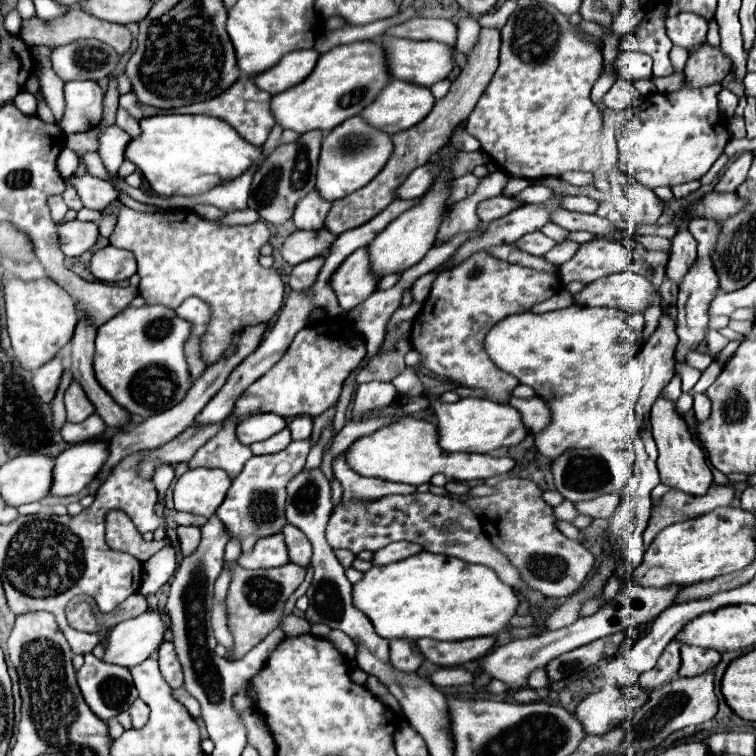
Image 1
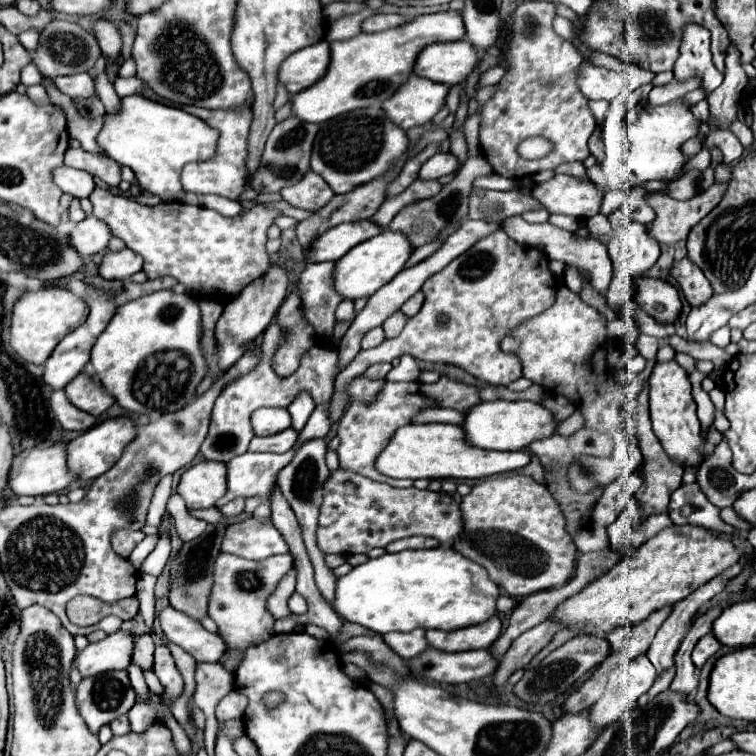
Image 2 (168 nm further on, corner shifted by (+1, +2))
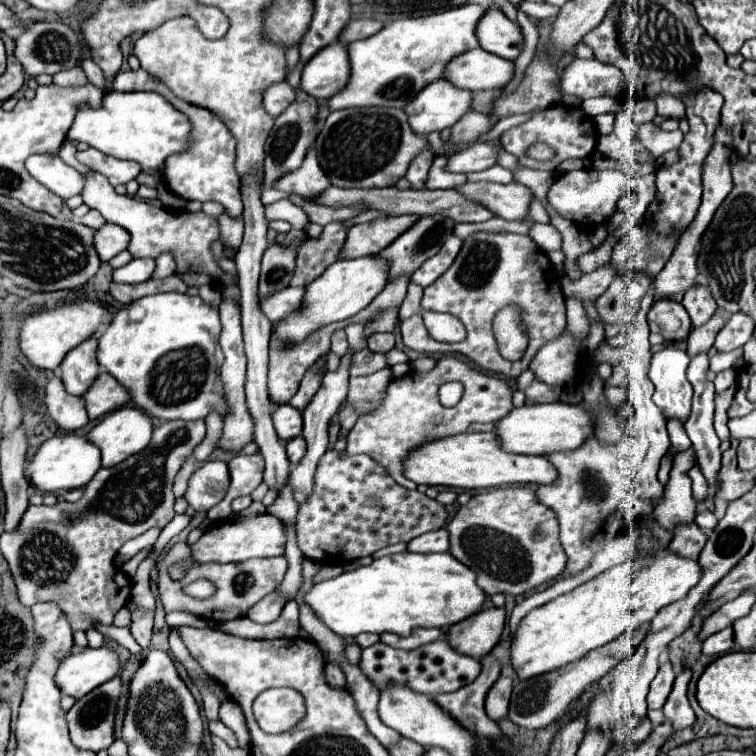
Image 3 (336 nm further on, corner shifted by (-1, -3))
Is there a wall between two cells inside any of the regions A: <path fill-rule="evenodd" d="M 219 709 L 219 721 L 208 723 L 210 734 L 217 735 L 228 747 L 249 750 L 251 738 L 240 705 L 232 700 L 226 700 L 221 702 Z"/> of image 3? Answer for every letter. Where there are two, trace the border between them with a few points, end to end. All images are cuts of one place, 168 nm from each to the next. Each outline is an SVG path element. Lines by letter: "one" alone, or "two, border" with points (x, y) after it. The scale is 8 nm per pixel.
A: two, border (219, 721), (223, 722), (234, 733), (239, 747)

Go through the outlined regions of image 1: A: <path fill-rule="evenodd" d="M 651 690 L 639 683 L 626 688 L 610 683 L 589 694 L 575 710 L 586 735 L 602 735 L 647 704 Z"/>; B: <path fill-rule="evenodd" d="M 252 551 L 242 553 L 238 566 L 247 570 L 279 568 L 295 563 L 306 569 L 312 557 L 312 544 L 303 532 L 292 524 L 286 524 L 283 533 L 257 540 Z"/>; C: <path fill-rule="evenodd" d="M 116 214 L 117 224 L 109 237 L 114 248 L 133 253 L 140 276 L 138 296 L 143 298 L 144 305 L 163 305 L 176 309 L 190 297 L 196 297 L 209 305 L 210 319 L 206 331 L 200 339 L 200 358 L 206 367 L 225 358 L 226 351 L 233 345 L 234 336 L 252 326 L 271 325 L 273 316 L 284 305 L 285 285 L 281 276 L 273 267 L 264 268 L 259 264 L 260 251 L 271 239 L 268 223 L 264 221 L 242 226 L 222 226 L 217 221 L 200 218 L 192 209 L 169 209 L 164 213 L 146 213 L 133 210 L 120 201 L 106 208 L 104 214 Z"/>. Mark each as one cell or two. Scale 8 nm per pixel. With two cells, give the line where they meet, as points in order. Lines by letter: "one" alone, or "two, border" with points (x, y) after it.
A: one
B: two, border (283, 533), (282, 536), (291, 562)
C: one

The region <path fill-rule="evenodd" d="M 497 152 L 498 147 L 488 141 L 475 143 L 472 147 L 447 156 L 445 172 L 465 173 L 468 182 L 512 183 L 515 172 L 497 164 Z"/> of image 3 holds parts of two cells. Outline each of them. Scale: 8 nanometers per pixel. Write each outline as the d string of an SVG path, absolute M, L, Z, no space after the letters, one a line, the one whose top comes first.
M488 141L475 143L472 147L447 156L448 163L444 167L445 172L467 174L488 169L497 164L497 152L498 147Z
M494 164L488 169L466 174L468 182L491 182L498 184L512 183L515 180L515 172L511 169Z

